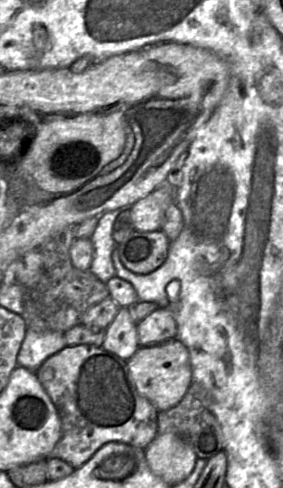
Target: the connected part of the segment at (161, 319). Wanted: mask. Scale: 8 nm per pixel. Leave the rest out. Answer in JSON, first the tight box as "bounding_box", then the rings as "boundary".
{"bounding_box":[136,308,177,348],"boundary":[[[158,308],[136,325],[139,348],[163,344],[176,338],[177,324],[166,310]]]}

